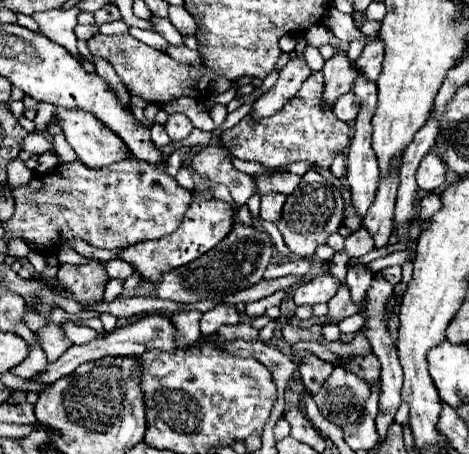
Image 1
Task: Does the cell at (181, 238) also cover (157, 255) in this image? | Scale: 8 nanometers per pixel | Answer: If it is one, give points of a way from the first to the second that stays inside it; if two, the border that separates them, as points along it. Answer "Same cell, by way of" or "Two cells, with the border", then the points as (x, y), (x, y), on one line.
Same cell, by way of (169, 246)

